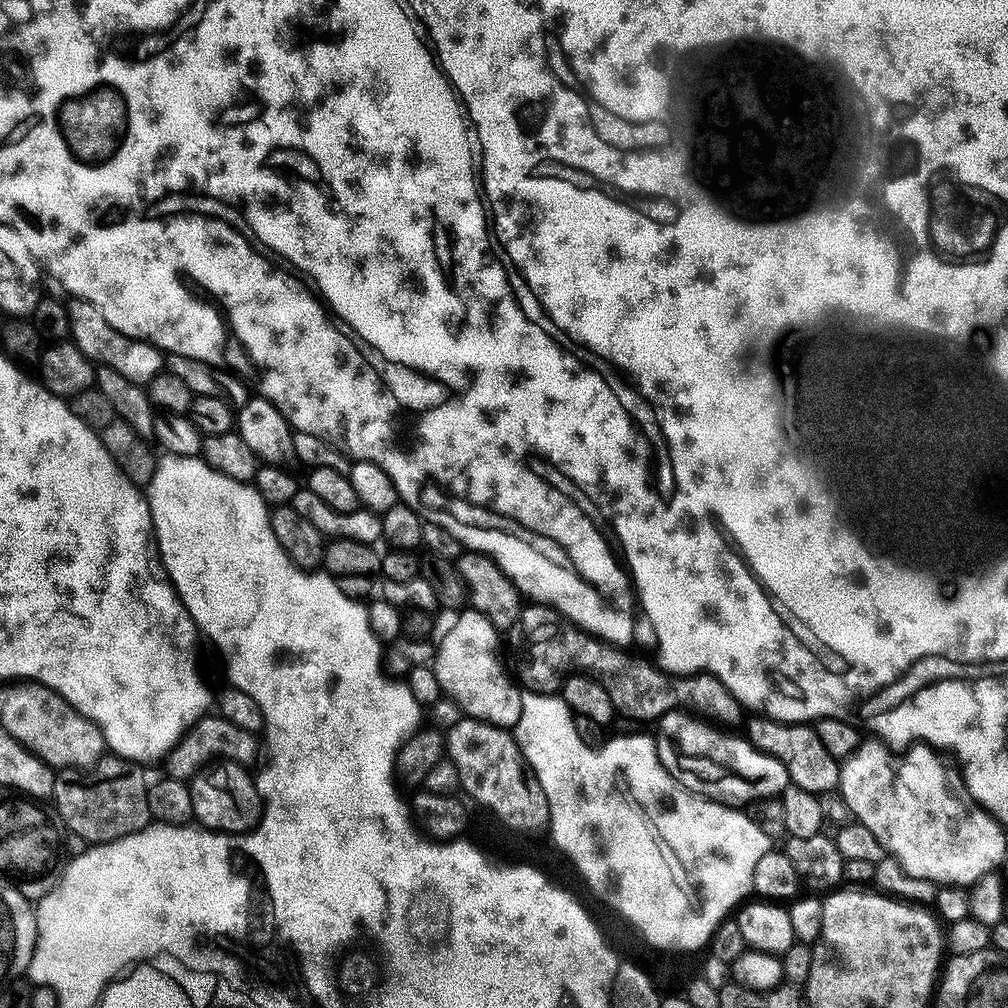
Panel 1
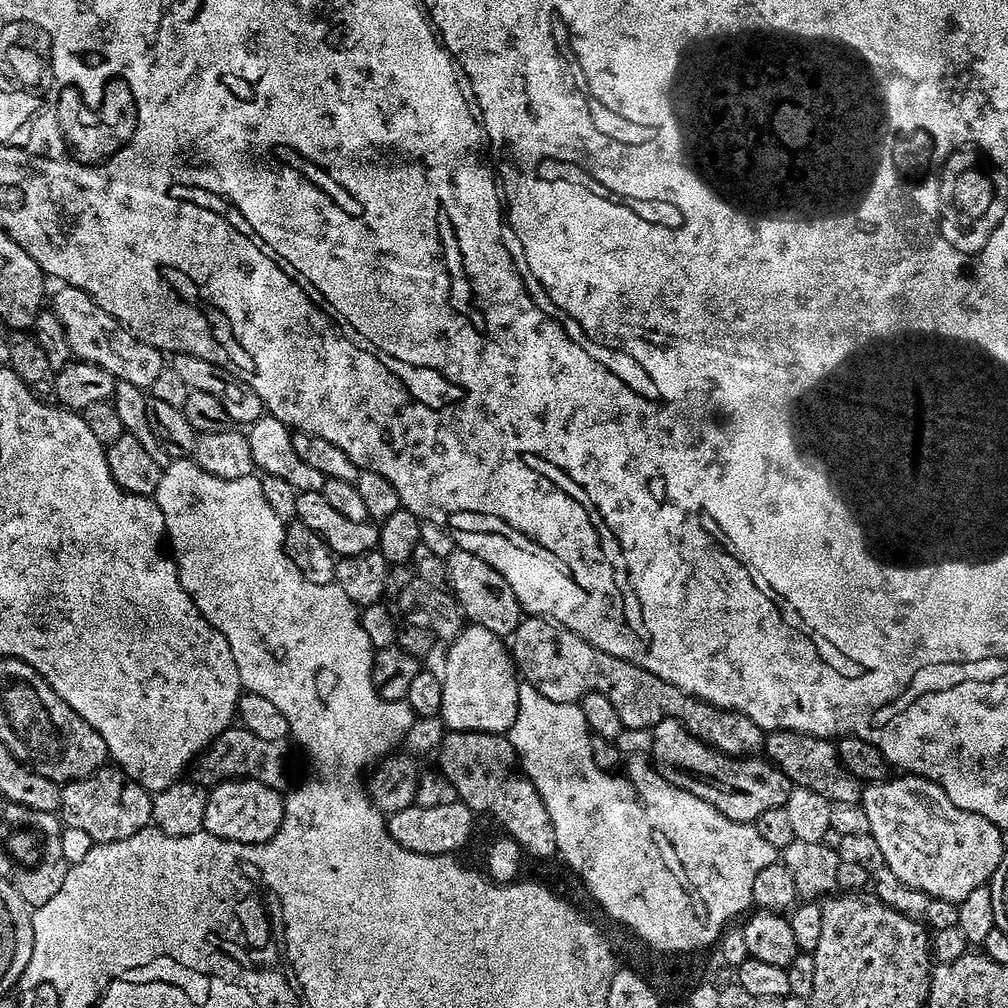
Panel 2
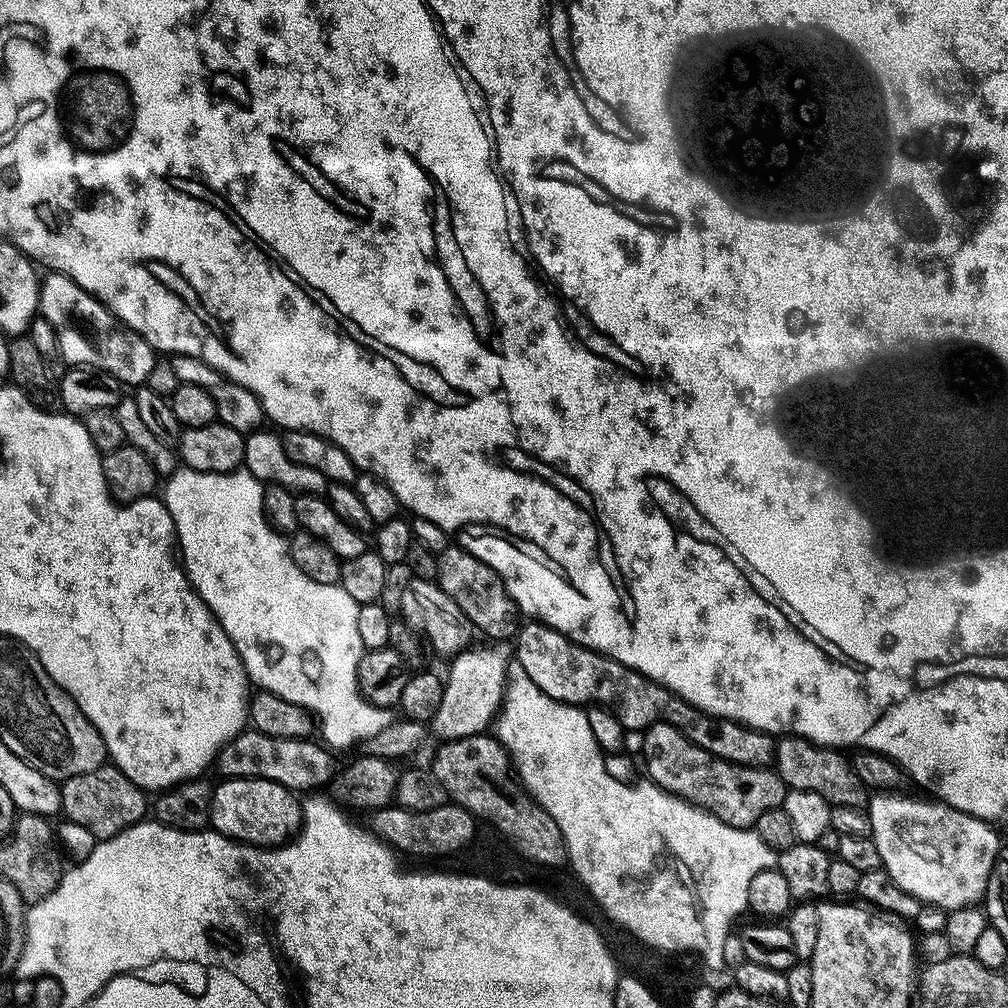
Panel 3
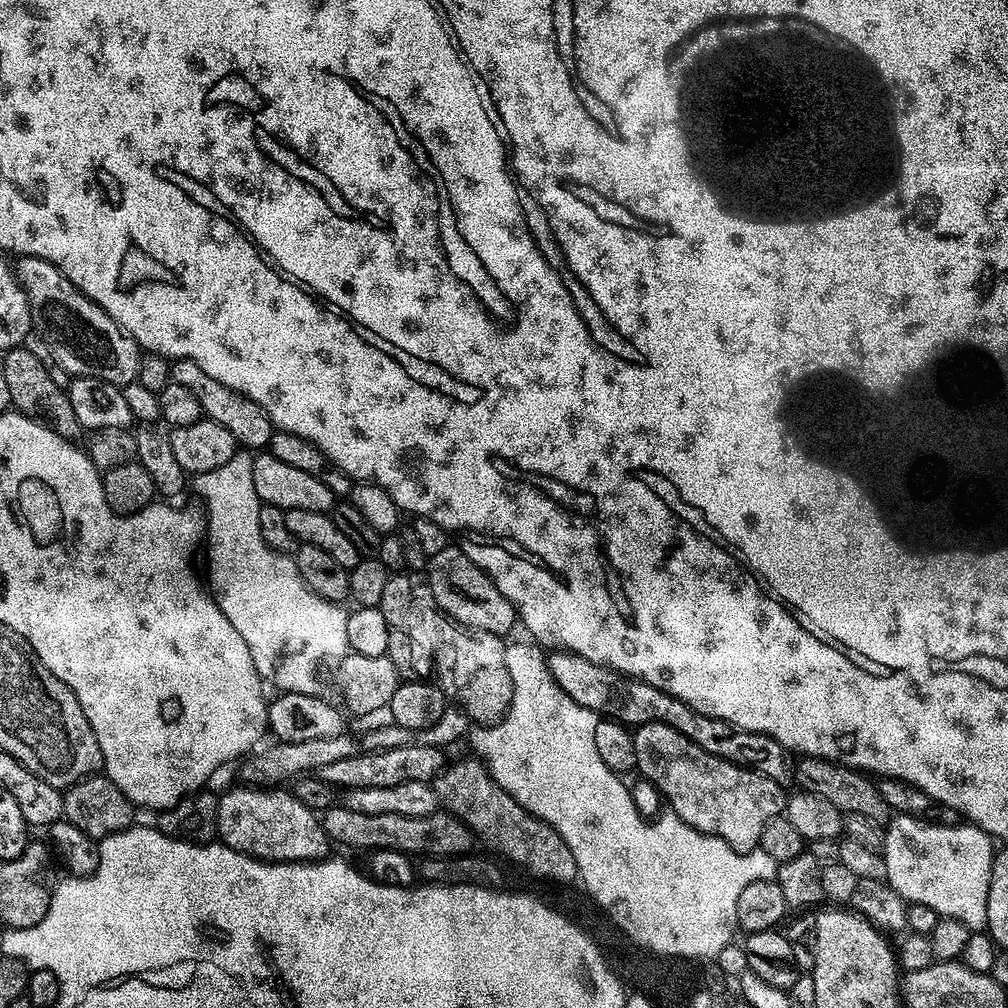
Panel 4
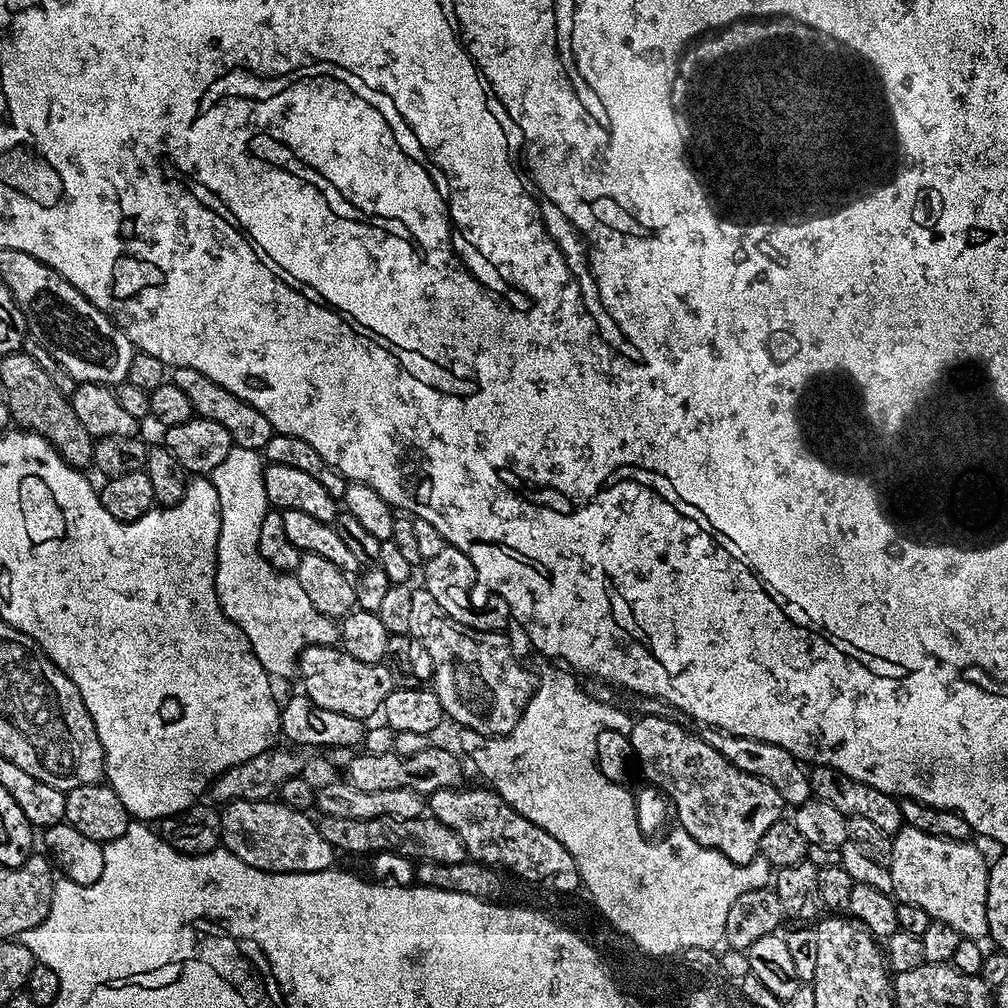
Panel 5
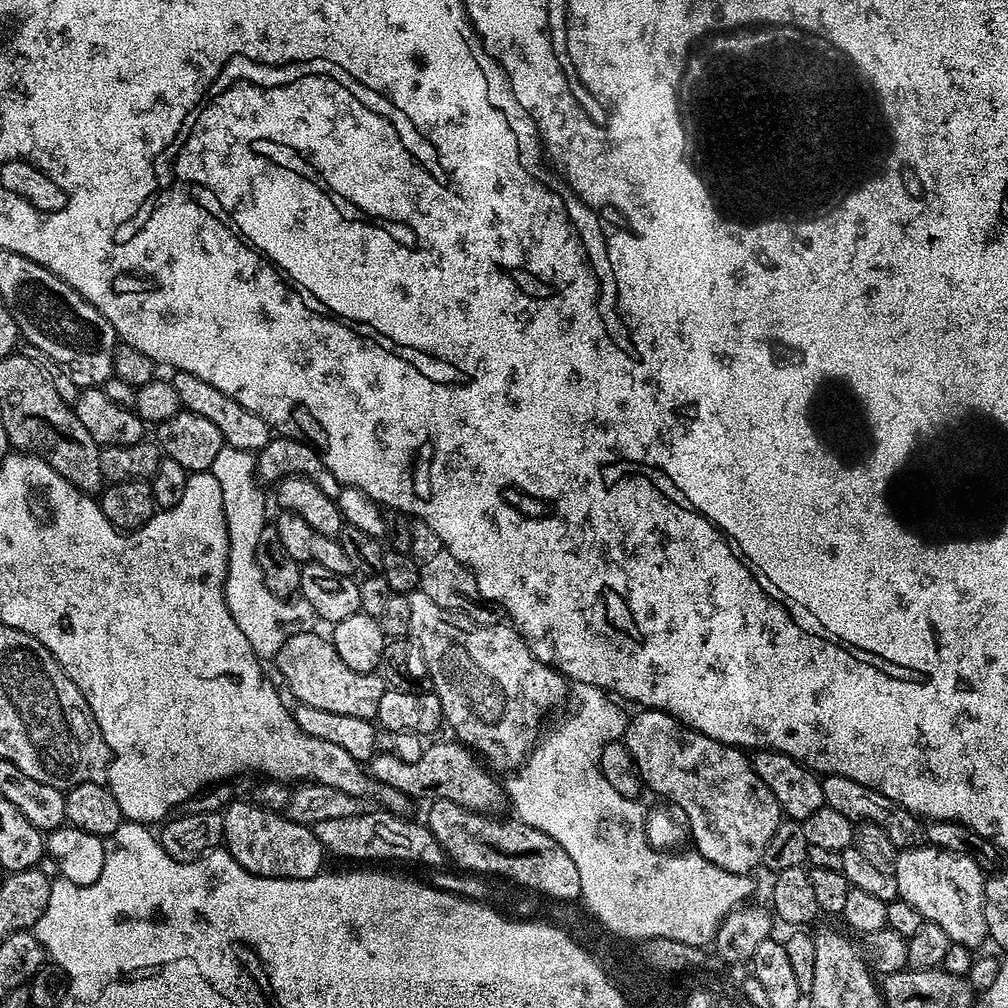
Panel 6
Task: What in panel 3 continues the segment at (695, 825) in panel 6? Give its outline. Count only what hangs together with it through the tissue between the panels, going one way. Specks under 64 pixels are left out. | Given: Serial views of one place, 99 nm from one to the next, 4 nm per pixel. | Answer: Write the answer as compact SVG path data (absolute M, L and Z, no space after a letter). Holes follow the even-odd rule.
M655 724L643 733L644 739L644 768L648 771L647 779L657 784L664 791L680 797L697 808L703 808L711 816L716 816L735 828L751 829L766 814L766 810L781 807L784 802L785 786L782 778L771 767L747 768L741 764L731 764L698 746L694 746L674 726Z

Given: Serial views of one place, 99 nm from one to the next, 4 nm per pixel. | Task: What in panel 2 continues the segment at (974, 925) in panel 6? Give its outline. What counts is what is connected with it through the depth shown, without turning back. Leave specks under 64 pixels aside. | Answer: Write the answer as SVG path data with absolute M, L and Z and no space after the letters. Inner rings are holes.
M911 774L892 779L868 784L862 792L870 832L890 870L894 870L906 886L922 890L929 898L937 896L958 902L966 898L970 890L985 887L1006 851L1000 829L982 814L954 806L934 780Z

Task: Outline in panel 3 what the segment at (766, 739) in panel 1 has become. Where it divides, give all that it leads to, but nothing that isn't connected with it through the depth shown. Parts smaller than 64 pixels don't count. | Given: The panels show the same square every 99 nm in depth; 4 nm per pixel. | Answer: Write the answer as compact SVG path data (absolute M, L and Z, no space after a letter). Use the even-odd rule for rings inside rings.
M781 735L776 740L774 771L782 778L785 789L814 790L814 794L822 794L828 804L838 808L863 809L870 799L870 789L854 774L851 759L843 751L822 748L801 736Z

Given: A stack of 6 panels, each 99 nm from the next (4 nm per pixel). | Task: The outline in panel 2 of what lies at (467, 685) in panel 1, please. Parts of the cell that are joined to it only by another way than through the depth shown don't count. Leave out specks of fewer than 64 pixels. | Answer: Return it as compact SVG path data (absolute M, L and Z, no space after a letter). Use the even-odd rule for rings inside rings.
M467 625L449 643L444 660L439 717L447 731L507 733L517 717L520 682L505 641L485 627Z

